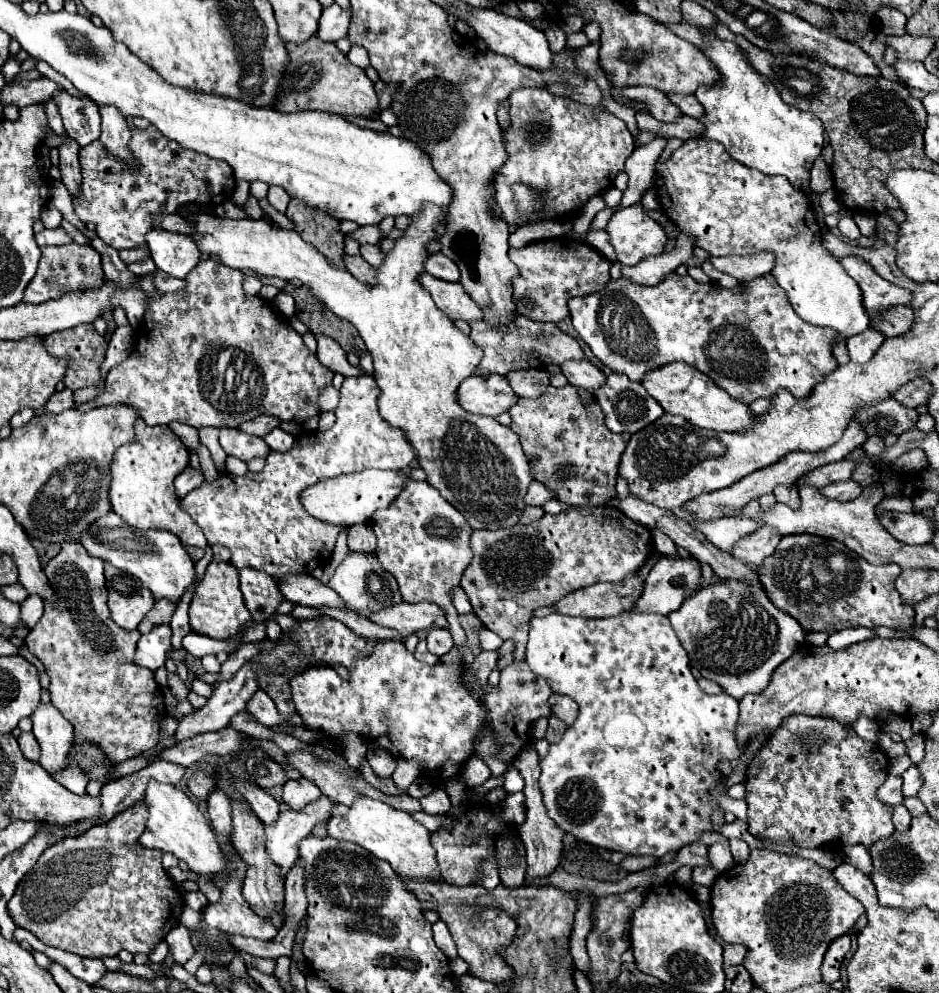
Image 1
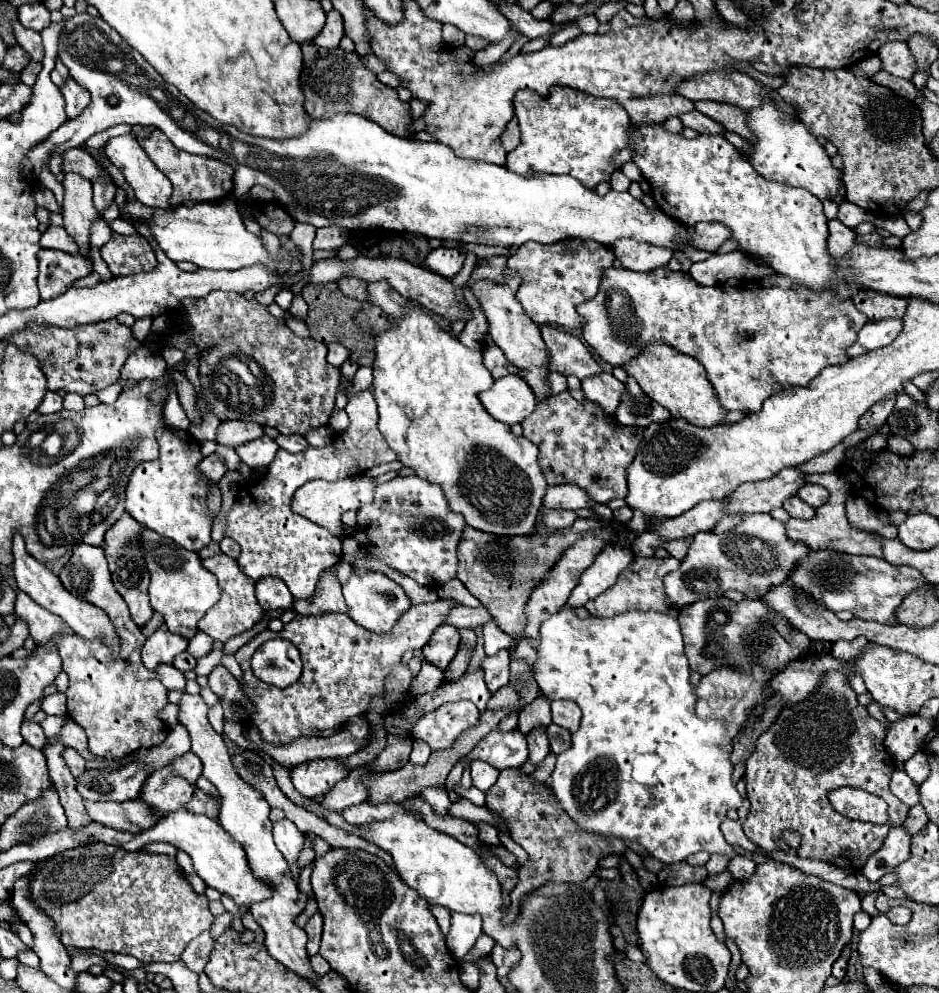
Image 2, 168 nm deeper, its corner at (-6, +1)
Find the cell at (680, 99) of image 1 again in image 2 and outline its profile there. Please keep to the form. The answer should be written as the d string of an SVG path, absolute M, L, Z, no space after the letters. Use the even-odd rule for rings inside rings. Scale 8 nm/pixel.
M698 100L698 102L694 102L694 106L698 112L710 116L718 124L722 124L726 130L736 132L740 136L744 134L744 116L740 116L740 108L736 108L732 104L708 102L708 100Z

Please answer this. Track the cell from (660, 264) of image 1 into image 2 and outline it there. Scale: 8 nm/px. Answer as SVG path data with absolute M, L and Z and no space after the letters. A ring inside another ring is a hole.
M696 224L692 246L696 250L716 252L726 238L728 238L728 228L724 228L722 224Z

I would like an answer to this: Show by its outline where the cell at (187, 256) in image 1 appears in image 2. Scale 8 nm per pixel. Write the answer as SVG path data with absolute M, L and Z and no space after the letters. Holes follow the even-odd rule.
M121 218L113 221L110 224L110 228L112 229L113 232L122 235L132 235L137 233L135 227L130 222L123 221Z

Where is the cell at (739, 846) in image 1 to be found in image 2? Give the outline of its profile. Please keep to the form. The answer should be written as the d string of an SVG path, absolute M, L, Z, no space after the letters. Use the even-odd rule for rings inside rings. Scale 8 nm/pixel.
M736 854L730 860L730 866L728 866L728 870L732 872L732 876L736 880L746 880L748 876L752 876L754 868L756 868L756 862L750 856L744 856L744 854Z

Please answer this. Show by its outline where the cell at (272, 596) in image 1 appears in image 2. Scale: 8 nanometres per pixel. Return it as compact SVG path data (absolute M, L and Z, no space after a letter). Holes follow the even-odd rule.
M260 578L256 582L256 598L264 612L286 610L294 602L288 586L280 578Z

